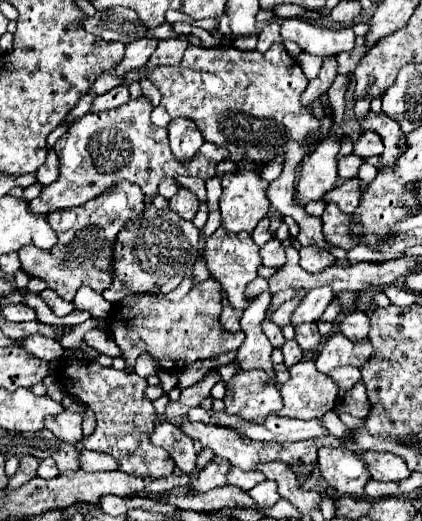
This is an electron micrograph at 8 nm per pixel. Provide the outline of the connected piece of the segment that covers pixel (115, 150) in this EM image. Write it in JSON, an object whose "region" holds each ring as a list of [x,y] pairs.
{"region":[[[140,96],[114,110],[96,114],[90,112],[76,120],[54,146],[60,158],[58,180],[46,186],[42,194],[30,202],[30,212],[50,214],[56,210],[82,206],[112,188],[120,180],[138,184],[146,196],[156,196],[160,180],[168,176],[198,176],[204,182],[210,180],[216,172],[216,164],[228,160],[230,154],[226,152],[226,148],[204,142],[190,162],[180,162],[178,158],[174,158],[168,146],[166,128],[158,128],[150,122],[152,108],[152,102],[146,96]]]}

